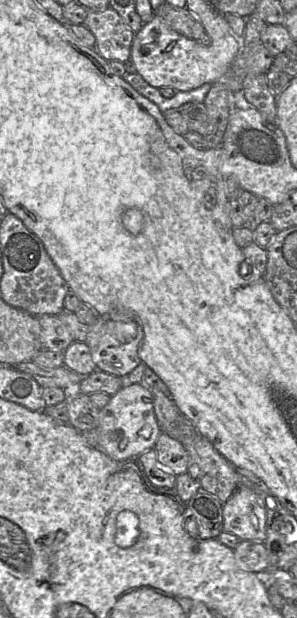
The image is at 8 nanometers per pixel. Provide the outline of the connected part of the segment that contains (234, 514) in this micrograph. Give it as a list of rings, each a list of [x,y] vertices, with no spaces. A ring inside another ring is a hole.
[[[241,483],[232,496],[223,503],[223,531],[236,535],[240,540],[262,541],[266,537],[267,511],[259,490],[250,483]]]

